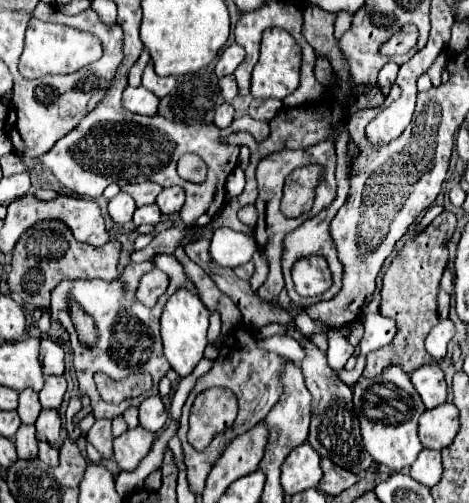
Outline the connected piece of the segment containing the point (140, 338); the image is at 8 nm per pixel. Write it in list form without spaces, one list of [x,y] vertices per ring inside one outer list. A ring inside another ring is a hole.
[[[167,254],[157,256],[155,262],[143,262],[143,264],[133,264],[131,262],[123,270],[121,280],[111,282],[109,286],[101,286],[101,282],[97,282],[97,280],[83,280],[83,278],[79,278],[79,280],[63,280],[63,282],[59,282],[55,286],[55,290],[51,294],[51,306],[49,306],[51,318],[57,320],[71,336],[71,348],[75,352],[75,372],[77,372],[79,388],[81,388],[81,394],[87,394],[91,398],[91,408],[93,408],[93,416],[95,418],[115,418],[115,416],[123,414],[125,408],[139,404],[139,402],[121,402],[121,404],[103,402],[99,392],[95,390],[95,382],[93,382],[93,374],[95,372],[105,372],[107,376],[111,376],[115,380],[121,380],[121,378],[125,378],[129,374],[147,372],[147,374],[153,376],[153,388],[149,390],[149,394],[157,394],[159,380],[171,368],[167,358],[165,358],[165,354],[163,354],[163,344],[161,344],[161,334],[159,334],[159,318],[161,318],[165,302],[177,290],[193,290],[197,294],[193,282],[187,278],[181,262],[175,256],[167,256]],[[155,266],[161,268],[165,274],[169,274],[171,284],[169,284],[165,296],[153,308],[147,308],[135,298],[135,290],[139,286],[141,276],[151,272]],[[67,294],[73,296],[85,308],[85,312],[95,318],[95,322],[99,326],[99,340],[95,342],[93,348],[83,348],[79,338],[77,338],[75,326],[73,326],[73,322],[69,318],[69,310],[67,310]]]

